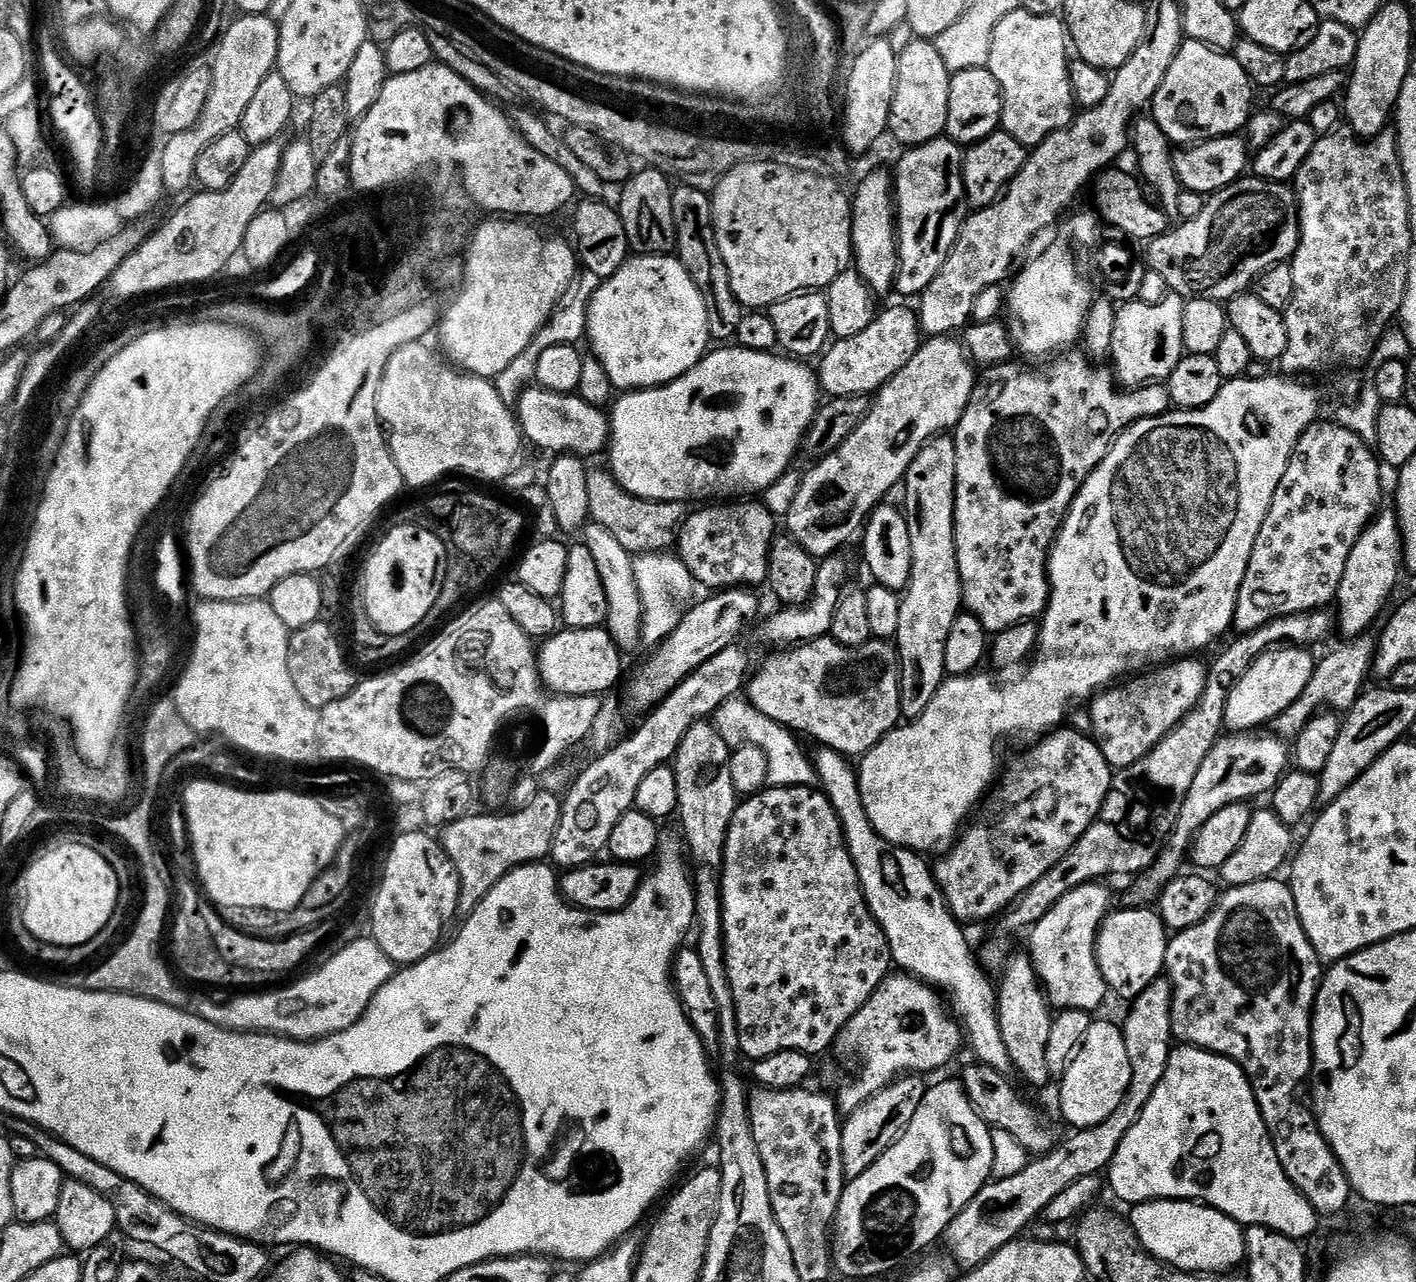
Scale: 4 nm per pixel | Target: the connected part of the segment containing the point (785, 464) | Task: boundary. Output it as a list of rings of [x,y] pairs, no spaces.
[[[720,346],[717,348],[720,348],[717,350],[717,352],[715,352],[715,350],[709,351],[707,355],[705,355],[704,359],[699,360],[699,362],[697,362],[696,365],[691,370],[689,370],[689,372],[682,374],[679,376],[679,378],[672,380],[669,384],[661,384],[658,388],[642,388],[639,390],[625,391],[623,395],[621,395],[619,399],[617,399],[615,403],[611,405],[610,435],[608,437],[608,446],[606,449],[606,457],[608,456],[609,464],[607,464],[607,467],[611,471],[612,477],[615,478],[630,495],[637,496],[643,500],[661,500],[662,502],[674,502],[675,500],[679,500],[681,502],[689,502],[688,500],[700,500],[696,502],[724,502],[729,498],[752,498],[757,494],[763,494],[763,492],[765,492],[765,490],[770,486],[774,486],[774,482],[778,482],[778,478],[782,478],[782,474],[786,471],[789,471],[789,469],[793,467],[792,459],[794,459],[795,456],[798,456],[798,449],[804,443],[804,436],[808,432],[808,427],[812,425],[812,420],[816,416],[816,409],[819,408],[822,403],[822,389],[820,387],[817,373],[813,371],[813,369],[811,372],[811,370],[808,369],[806,365],[804,365],[807,363],[801,362],[796,358],[789,358],[784,354],[779,354],[780,356],[776,356],[777,354],[773,354],[772,352],[755,352],[754,350],[746,350],[745,348],[739,346]]]

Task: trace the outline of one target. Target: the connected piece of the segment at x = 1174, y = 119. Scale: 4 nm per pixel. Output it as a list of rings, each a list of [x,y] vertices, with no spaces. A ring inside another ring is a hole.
[[[1185,39],[1178,54],[1174,54],[1174,62],[1170,62],[1170,70],[1166,70],[1162,86],[1158,86],[1158,94],[1154,94],[1150,116],[1176,146],[1234,136],[1248,127],[1248,117],[1254,111],[1252,92],[1254,86],[1248,81],[1246,70],[1238,66],[1235,55]]]

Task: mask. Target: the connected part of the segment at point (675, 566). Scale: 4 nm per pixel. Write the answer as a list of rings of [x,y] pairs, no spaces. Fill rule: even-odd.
[[[646,552],[637,555],[632,565],[634,566],[634,578],[638,582],[638,590],[642,598],[640,639],[645,645],[648,643],[656,646],[666,639],[684,619],[684,613],[693,599],[691,598],[692,591],[697,591],[698,585],[690,574],[690,570],[686,570],[686,566],[676,554]]]

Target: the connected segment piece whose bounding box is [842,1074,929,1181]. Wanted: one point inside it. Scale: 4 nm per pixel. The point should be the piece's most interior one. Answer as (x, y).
(867, 1133)

